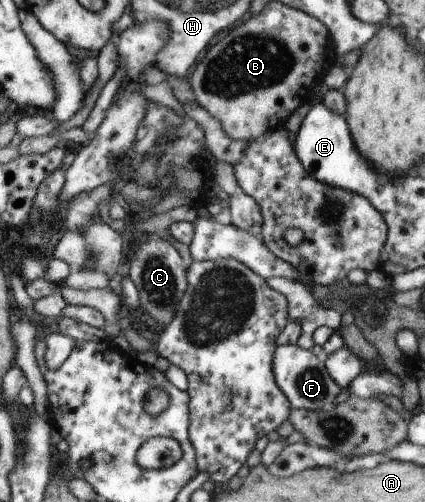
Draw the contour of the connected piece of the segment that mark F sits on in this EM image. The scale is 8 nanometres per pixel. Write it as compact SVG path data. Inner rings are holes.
M297 344L277 345L273 360L274 380L278 388L286 395L289 404L305 411L321 411L333 404L340 387L326 371L324 363L320 362L311 350L302 349Z

